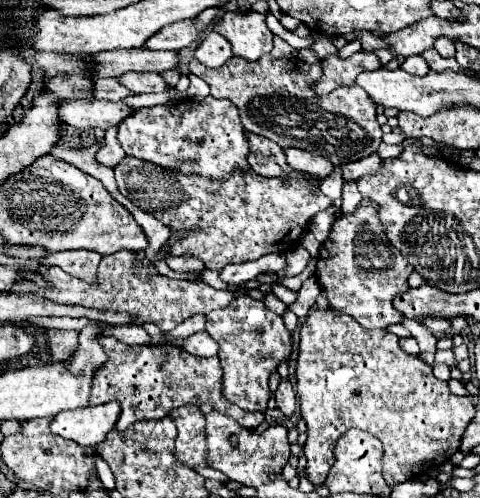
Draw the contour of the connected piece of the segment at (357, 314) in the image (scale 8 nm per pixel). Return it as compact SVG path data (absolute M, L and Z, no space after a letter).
M361 200L355 212L341 212L333 224L331 234L321 244L317 256L317 282L327 294L329 308L349 314L365 330L389 328L391 324L401 324L405 320L403 312L393 306L393 300L409 290L407 278L413 272L413 266L403 254L389 244L385 226L377 216L379 204Z

